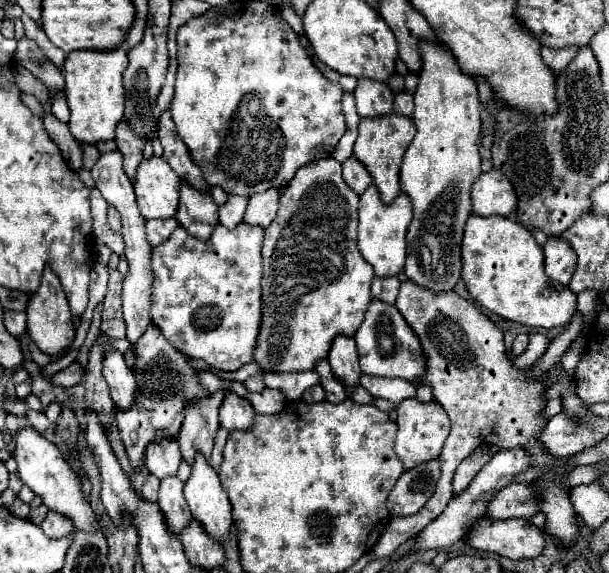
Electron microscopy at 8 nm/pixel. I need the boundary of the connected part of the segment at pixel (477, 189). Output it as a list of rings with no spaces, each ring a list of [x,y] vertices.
[[[500,170],[480,174],[472,186],[472,214],[508,216],[516,210],[516,194]]]

